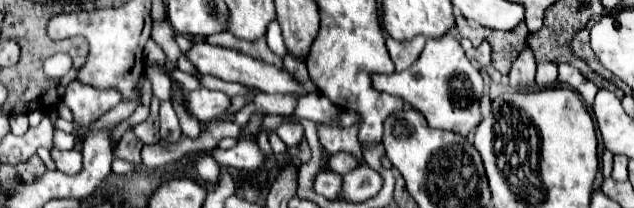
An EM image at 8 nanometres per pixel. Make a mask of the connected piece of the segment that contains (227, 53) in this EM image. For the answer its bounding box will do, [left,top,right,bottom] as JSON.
[185,38,307,96]

